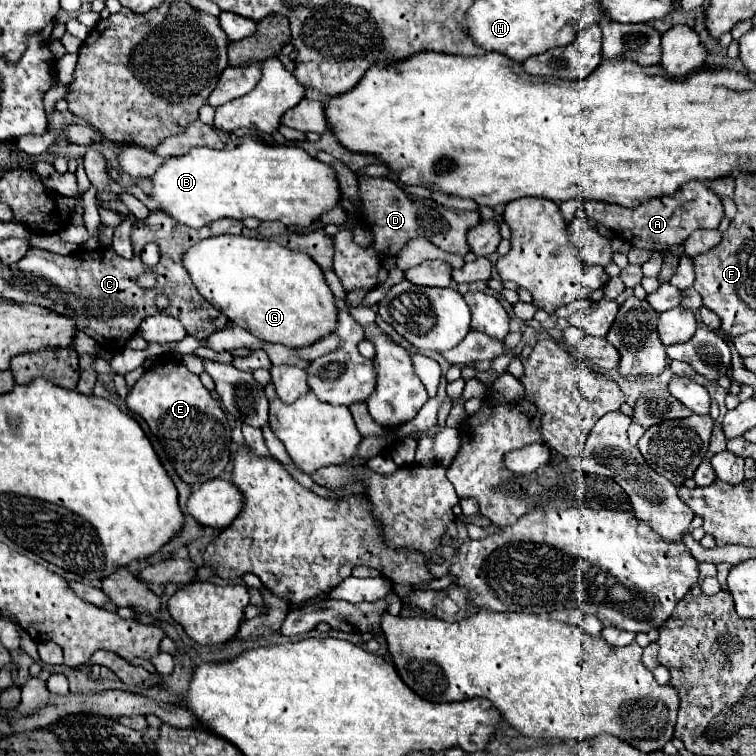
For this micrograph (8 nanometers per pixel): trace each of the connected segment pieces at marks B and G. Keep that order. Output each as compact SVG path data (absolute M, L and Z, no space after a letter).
M253 138L243 140L243 144L231 150L191 148L183 156L169 156L149 180L149 200L157 204L157 210L167 212L173 220L189 228L201 228L221 218L281 220L285 226L309 226L325 210L339 202L339 184L329 164L319 162L299 146L267 146Z
M221 234L193 244L185 252L183 264L207 302L265 342L301 348L335 330L333 292L315 260L303 252L289 250L273 240Z

